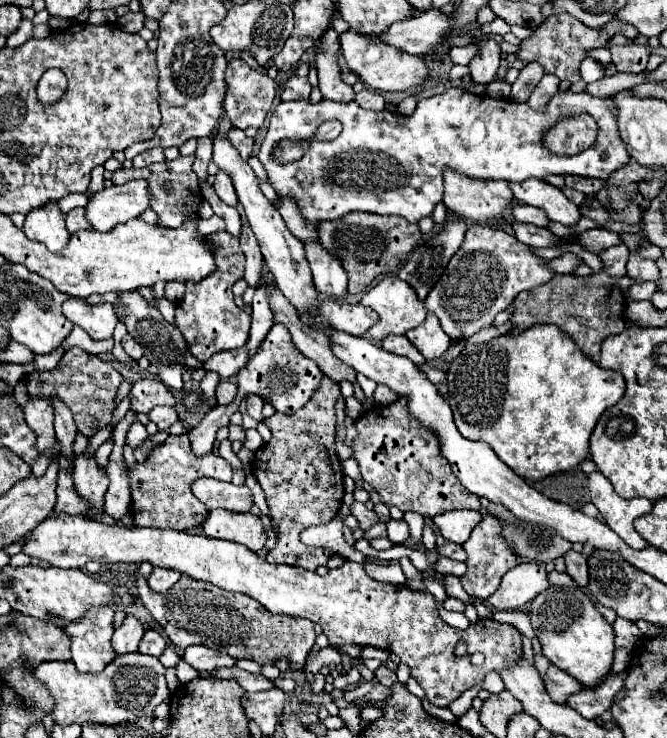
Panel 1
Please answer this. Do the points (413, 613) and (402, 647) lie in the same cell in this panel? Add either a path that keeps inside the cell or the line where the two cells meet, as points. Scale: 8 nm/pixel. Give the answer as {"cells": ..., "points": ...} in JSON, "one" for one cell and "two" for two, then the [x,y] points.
{"cells":"one","points":[[415,640]]}

